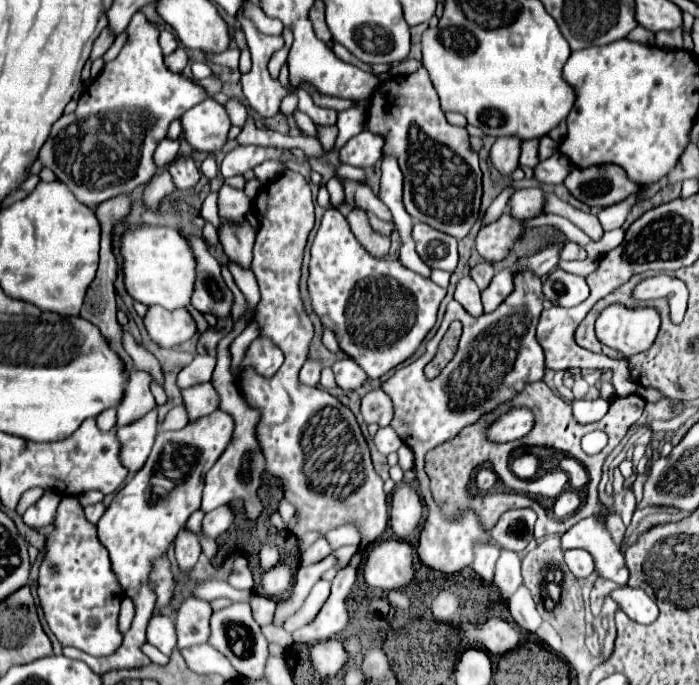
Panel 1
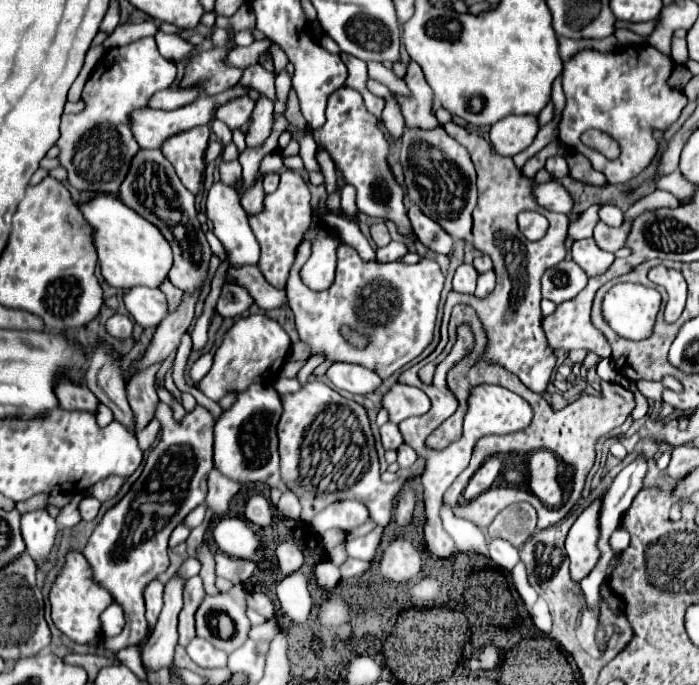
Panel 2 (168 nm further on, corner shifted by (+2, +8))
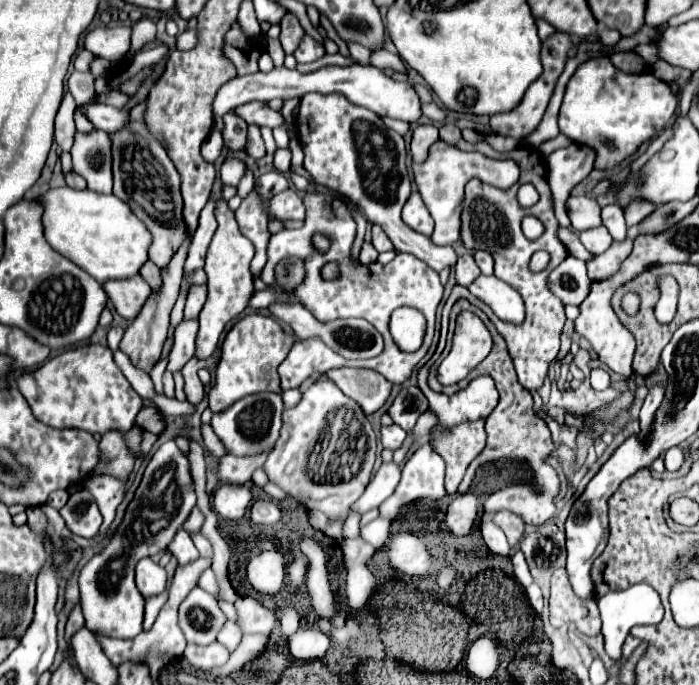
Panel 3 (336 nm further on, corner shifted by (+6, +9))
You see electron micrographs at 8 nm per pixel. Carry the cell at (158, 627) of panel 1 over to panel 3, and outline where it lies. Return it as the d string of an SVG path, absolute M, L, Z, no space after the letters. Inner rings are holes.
M143 557L135 567L135 581L137 581L137 589L141 591L141 595L151 597L165 589L167 573L153 559Z

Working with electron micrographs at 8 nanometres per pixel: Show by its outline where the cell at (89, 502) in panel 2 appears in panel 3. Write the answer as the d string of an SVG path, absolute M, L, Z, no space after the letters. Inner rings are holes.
M77 489L71 493L69 501L59 509L61 517L67 523L67 529L73 535L91 539L99 533L103 523L95 497L87 489Z

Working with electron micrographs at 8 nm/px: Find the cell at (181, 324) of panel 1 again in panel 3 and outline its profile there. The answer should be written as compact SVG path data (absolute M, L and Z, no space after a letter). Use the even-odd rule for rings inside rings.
M141 275L129 279L111 279L105 281L101 287L111 299L115 311L125 319L133 319L133 315L137 315L137 309L141 309L141 303L145 303L151 291Z

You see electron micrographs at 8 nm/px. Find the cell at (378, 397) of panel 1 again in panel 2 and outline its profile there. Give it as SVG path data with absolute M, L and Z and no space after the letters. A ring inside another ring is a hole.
M395 384L389 392L383 394L383 408L389 412L389 420L399 424L409 416L419 416L429 410L431 402L425 392L413 386Z

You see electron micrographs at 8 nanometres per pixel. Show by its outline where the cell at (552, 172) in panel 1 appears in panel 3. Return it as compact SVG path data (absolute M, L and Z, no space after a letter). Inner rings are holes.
M573 143L571 147L557 149L547 157L547 179L555 199L555 217L565 227L571 225L565 201L571 189L593 171L593 165L595 165L595 149L587 145Z

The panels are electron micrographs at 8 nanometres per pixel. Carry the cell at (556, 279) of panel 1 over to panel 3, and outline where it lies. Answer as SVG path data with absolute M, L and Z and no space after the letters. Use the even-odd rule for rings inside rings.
M567 257L549 275L549 289L565 303L579 305L589 295L591 281L587 277L587 267L575 257Z

